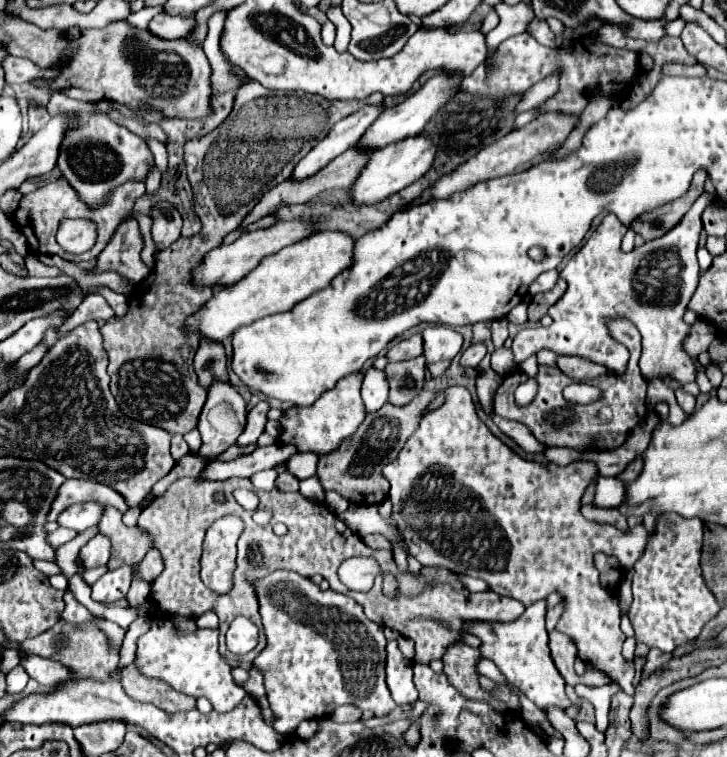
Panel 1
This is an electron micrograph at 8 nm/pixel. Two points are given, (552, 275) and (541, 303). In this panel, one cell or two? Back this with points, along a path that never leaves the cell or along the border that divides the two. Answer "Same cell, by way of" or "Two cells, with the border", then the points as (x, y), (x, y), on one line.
Two cells, with the border (530, 298), (535, 296), (535, 294), (548, 292), (553, 289), (560, 277)

